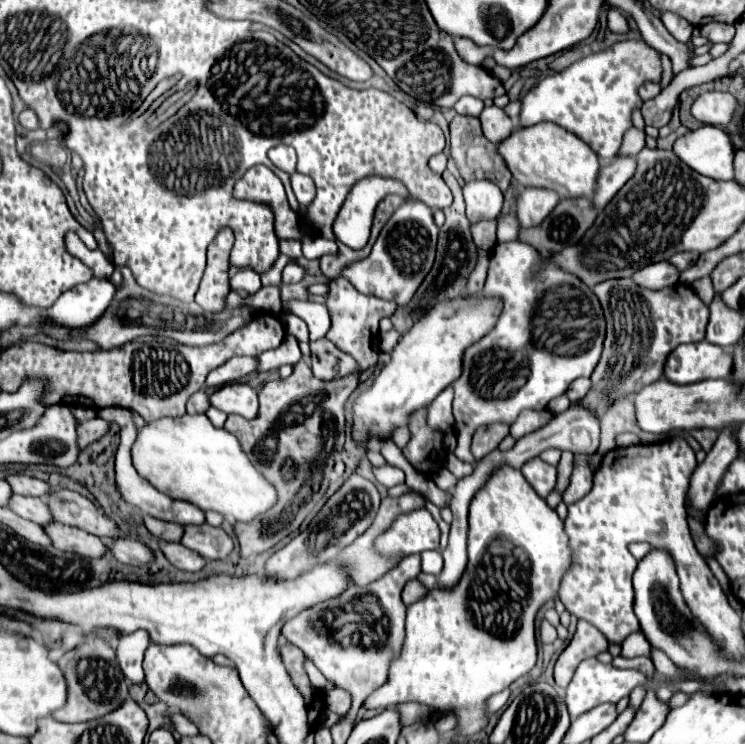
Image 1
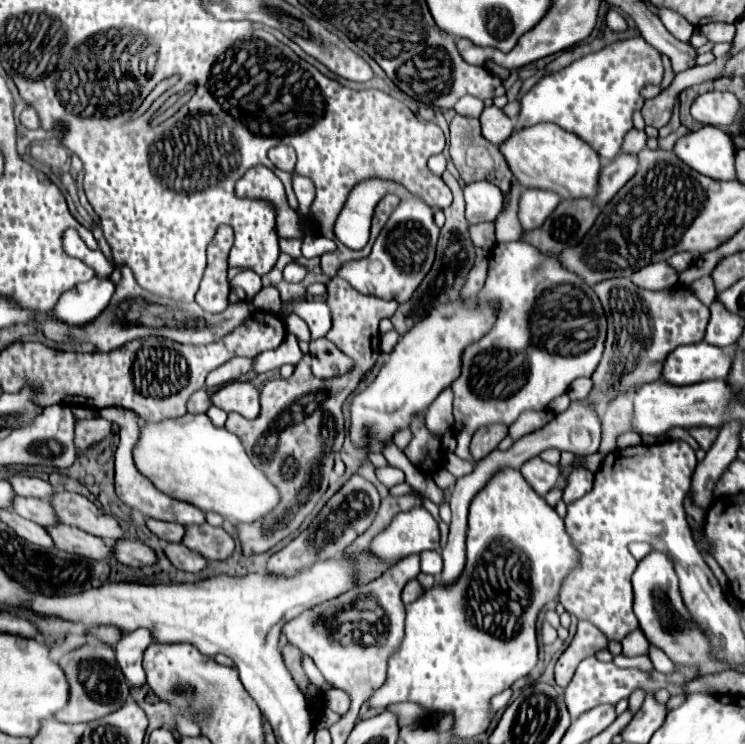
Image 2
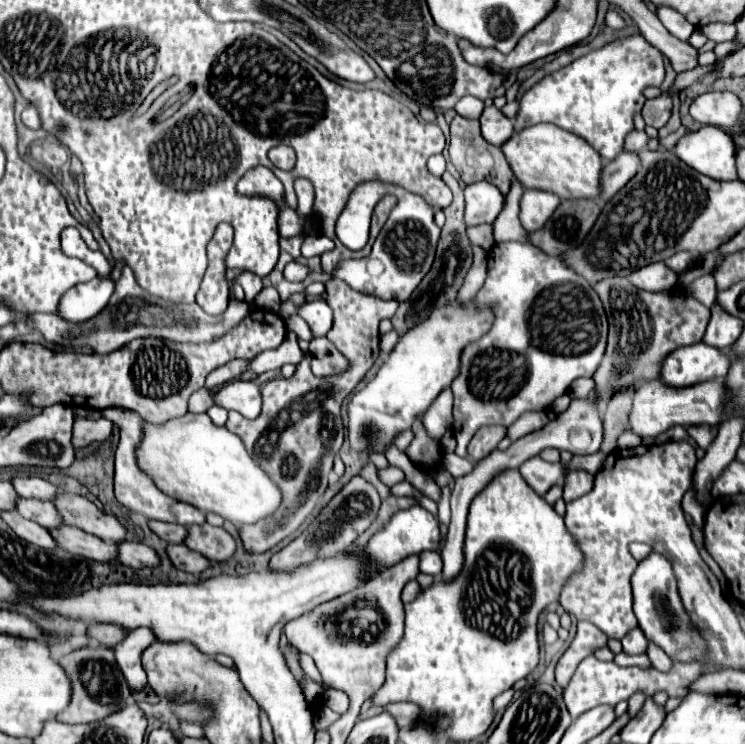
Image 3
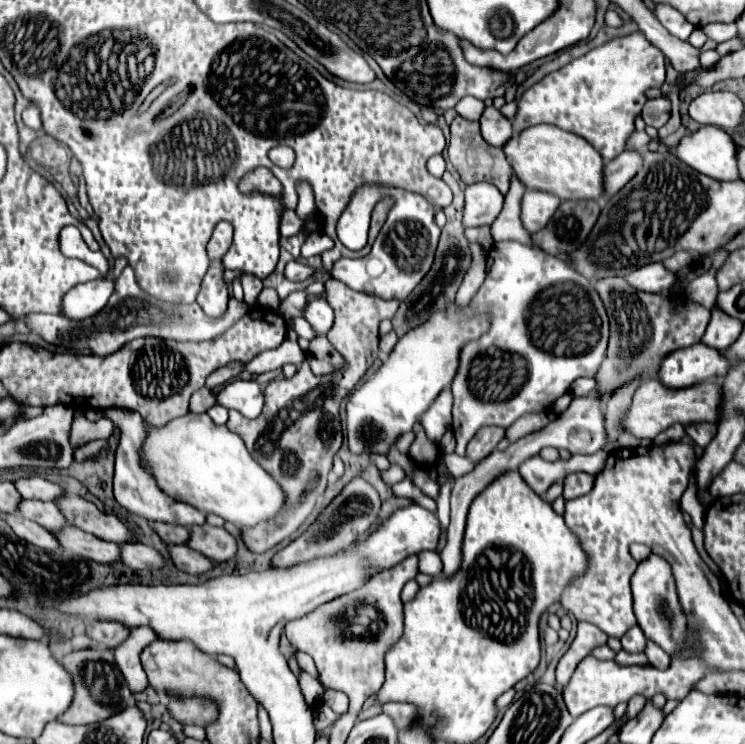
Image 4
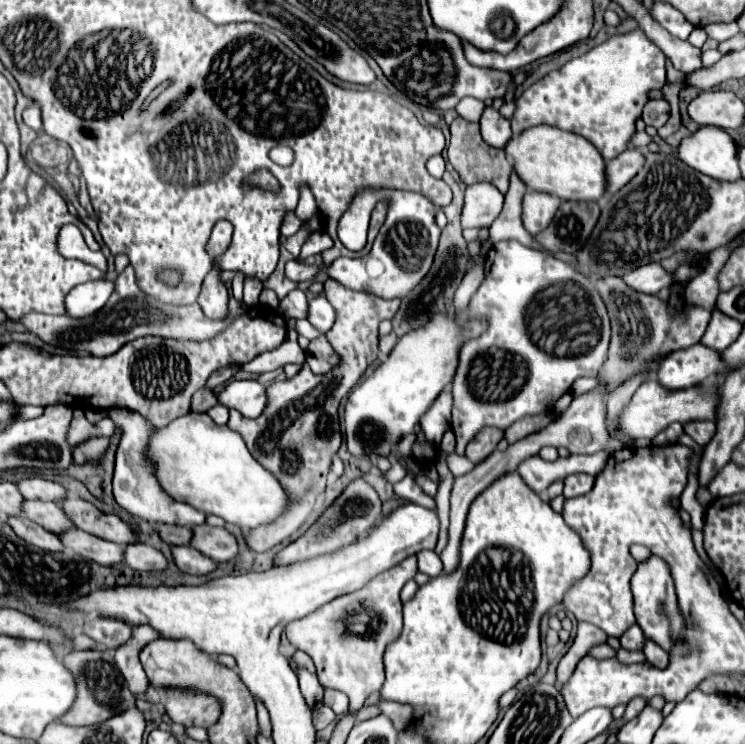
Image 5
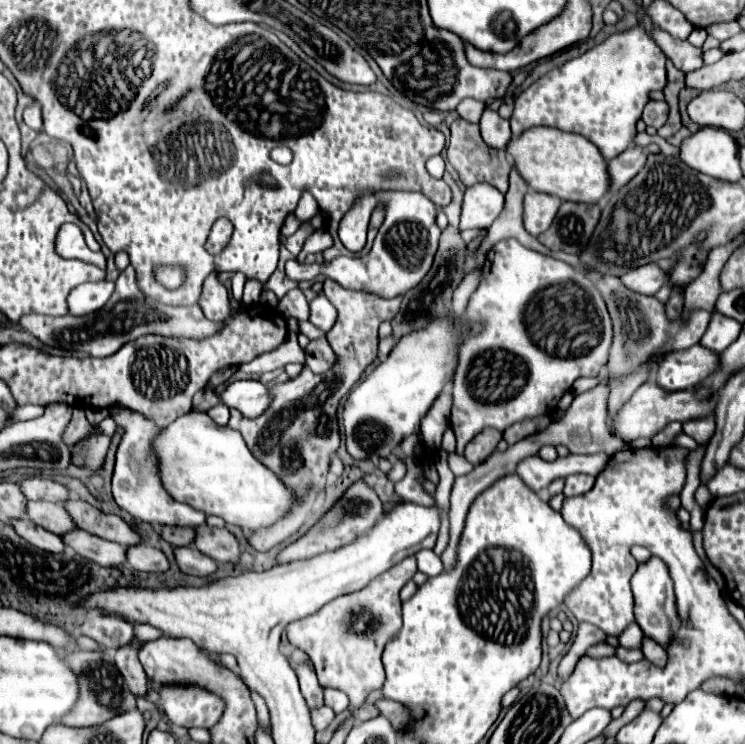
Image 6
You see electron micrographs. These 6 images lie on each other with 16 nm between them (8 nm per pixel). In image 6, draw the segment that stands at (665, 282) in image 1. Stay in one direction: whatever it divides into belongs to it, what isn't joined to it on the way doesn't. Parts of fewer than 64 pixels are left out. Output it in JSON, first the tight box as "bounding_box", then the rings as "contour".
{"bounding_box":[620,264,664,296],"contour":[[[646,264],[622,274],[620,280],[628,290],[634,290],[636,294],[652,296],[656,288],[664,286],[664,270],[660,270],[656,264]]]}

